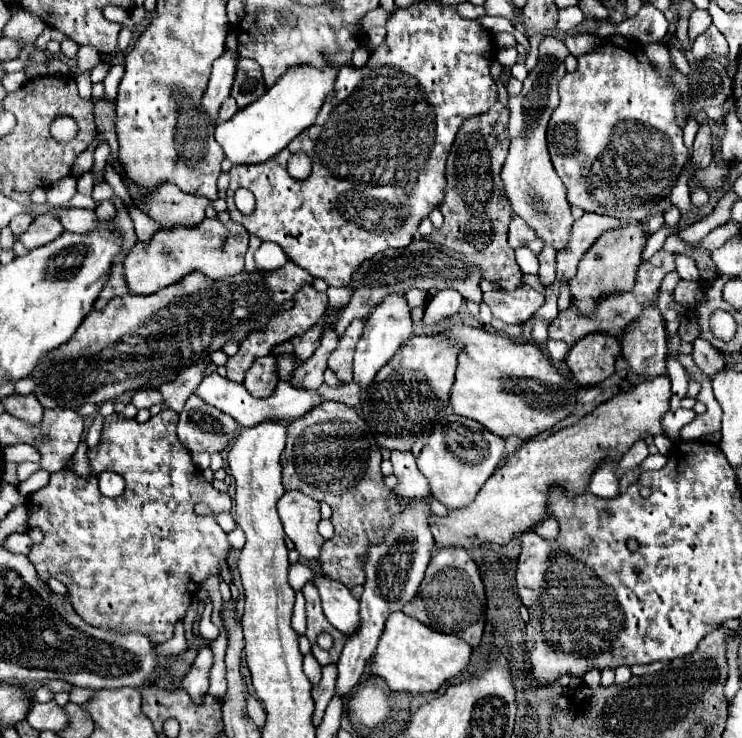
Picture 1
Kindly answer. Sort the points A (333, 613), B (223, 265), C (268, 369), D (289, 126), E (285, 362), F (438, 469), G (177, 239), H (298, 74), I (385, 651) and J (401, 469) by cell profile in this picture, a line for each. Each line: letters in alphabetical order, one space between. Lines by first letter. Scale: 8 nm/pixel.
A
B G
C
D H
E
F
I
J

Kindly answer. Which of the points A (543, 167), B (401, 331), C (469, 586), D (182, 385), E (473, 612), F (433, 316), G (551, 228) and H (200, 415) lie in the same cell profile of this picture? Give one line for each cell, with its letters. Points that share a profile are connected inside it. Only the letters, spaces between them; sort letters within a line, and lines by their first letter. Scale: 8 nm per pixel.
A G
B
C E
D
F
H

